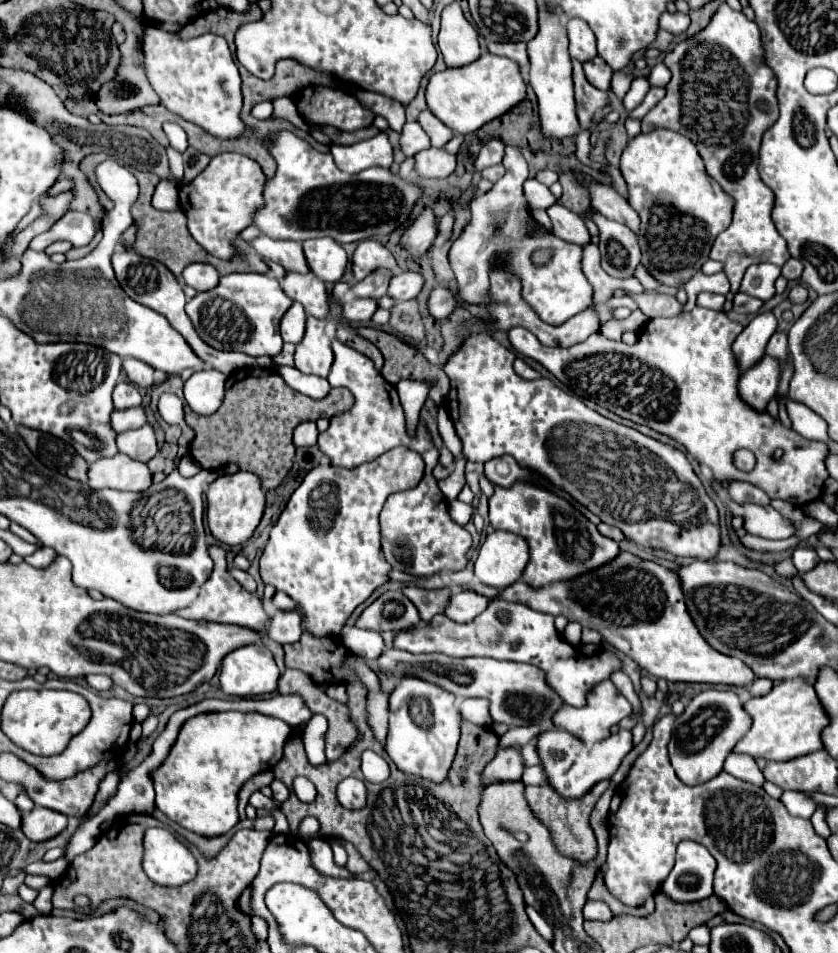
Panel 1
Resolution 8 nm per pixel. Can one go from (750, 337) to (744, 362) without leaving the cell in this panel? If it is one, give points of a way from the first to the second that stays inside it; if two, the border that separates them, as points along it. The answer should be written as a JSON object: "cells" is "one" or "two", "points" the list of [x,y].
{"cells":"one","points":[[748,350]]}

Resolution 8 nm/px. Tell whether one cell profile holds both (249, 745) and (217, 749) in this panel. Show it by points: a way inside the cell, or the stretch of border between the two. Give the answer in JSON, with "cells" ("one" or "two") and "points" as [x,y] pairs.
{"cells":"one","points":[[233,746]]}

